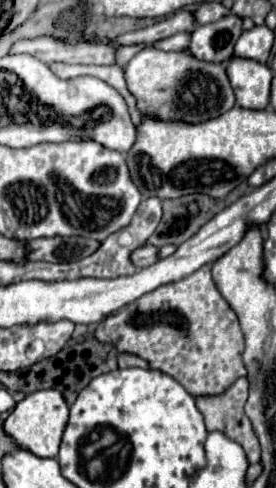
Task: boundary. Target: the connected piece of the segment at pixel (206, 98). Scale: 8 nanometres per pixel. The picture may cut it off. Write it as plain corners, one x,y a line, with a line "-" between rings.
158,48
140,50
124,68
128,92
136,98
140,116
158,120
196,122
196,112
224,112
234,106
234,92
228,82
224,64
204,62
188,52
164,52

